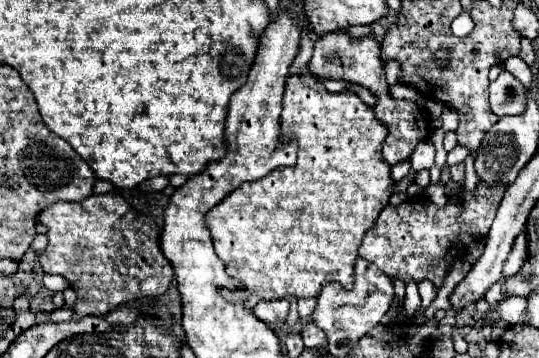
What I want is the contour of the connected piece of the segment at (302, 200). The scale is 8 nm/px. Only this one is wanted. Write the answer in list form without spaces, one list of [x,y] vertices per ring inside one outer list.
[[[293,74],[287,78],[281,132],[285,140],[299,140],[297,164],[277,168],[261,180],[241,184],[205,216],[215,252],[225,262],[227,274],[245,284],[245,290],[223,290],[231,302],[245,302],[249,296],[259,296],[261,300],[319,296],[321,288],[329,282],[339,282],[345,290],[351,290],[355,280],[351,268],[355,266],[363,236],[375,226],[377,216],[393,194],[395,182],[391,180],[391,166],[381,158],[387,128],[357,94],[331,94],[323,82],[311,74]]]

